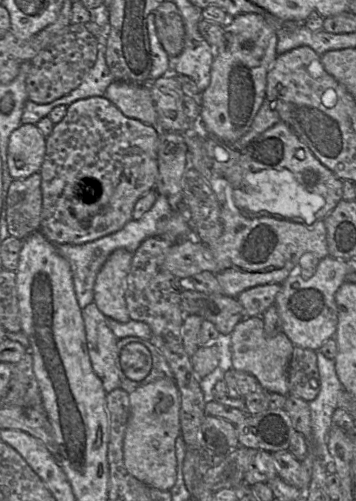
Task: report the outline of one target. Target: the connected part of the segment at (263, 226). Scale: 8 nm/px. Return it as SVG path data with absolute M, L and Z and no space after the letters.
M183 133L188 152L188 167L197 170L215 193L221 212L222 234L208 246L216 267L212 273L218 279L224 295L236 298L242 291L266 284L282 284L291 274L299 273L299 260L305 253L313 253L319 260L329 256L327 230L324 220L312 225L273 217L248 218L237 207L232 184L212 167L204 147L204 140L194 133Z

